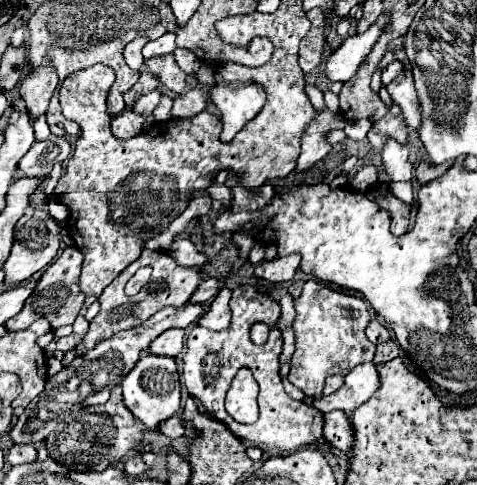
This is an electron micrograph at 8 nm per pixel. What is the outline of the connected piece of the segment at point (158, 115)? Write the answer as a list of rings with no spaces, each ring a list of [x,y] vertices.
[[[163,91],[163,99],[160,100],[159,105],[155,109],[154,118],[157,122],[165,122],[171,119],[169,110],[172,108],[173,99],[170,96],[168,96],[167,99],[165,99],[165,97],[167,97],[167,93]]]

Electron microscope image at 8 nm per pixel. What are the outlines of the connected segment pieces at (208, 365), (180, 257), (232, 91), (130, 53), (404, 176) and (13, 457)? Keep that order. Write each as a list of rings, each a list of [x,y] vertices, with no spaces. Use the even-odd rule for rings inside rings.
[[[241,285],[233,291],[231,297],[231,327],[225,331],[207,331],[205,327],[195,327],[187,337],[187,353],[183,357],[183,381],[191,395],[195,395],[209,413],[213,413],[221,423],[225,423],[233,435],[239,439],[245,439],[249,443],[257,445],[269,445],[283,451],[297,451],[305,445],[317,443],[323,437],[323,415],[315,407],[293,401],[283,385],[281,385],[281,373],[279,373],[279,355],[283,345],[283,335],[273,325],[279,319],[281,307],[279,303],[267,295],[259,293],[251,285]],[[263,321],[271,325],[271,333],[265,345],[257,347],[249,339],[249,329],[253,323]],[[241,367],[249,367],[253,371],[255,381],[259,383],[259,419],[251,425],[237,423],[227,411],[225,411],[225,393],[235,377],[235,373]]]
[[[177,239],[167,253],[171,257],[175,257],[179,265],[185,265],[185,267],[201,267],[201,265],[205,265],[205,263],[211,261],[189,239]]]
[[[215,85],[209,93],[211,101],[221,111],[223,143],[231,143],[231,139],[265,107],[265,91],[259,85],[245,85],[245,87]]]
[[[137,37],[137,39],[133,39],[127,47],[125,47],[125,51],[123,51],[123,55],[125,55],[125,61],[127,61],[127,65],[133,69],[133,71],[139,71],[141,69],[141,65],[143,65],[143,55],[141,55],[141,49],[143,49],[143,45],[147,43],[149,39],[147,37]]]
[[[389,141],[381,153],[381,159],[391,181],[411,181],[411,163],[407,145],[397,145],[395,141]]]
[[[13,445],[7,453],[7,463],[9,465],[33,463],[35,459],[37,459],[37,449],[33,445]]]

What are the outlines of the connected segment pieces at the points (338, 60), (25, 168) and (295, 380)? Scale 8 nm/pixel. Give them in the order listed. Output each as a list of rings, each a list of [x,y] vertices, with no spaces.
[[[381,15],[377,19],[377,23],[373,23],[369,27],[367,33],[353,35],[353,37],[345,39],[343,45],[329,55],[329,59],[325,63],[325,77],[331,83],[349,81],[357,73],[357,67],[363,63],[363,59],[367,57],[371,47],[375,45],[375,41],[381,35],[385,23],[387,23],[387,15]]]
[[[49,135],[45,141],[35,143],[25,157],[19,161],[19,169],[25,177],[47,179],[55,163],[63,163],[71,153],[71,145],[67,139]]]
[[[309,279],[303,285],[301,297],[295,299],[295,309],[295,353],[291,359],[293,371],[289,371],[289,381],[305,395],[321,397],[323,383],[329,375],[347,375],[355,365],[373,361],[375,345],[365,337],[371,315],[361,297]]]

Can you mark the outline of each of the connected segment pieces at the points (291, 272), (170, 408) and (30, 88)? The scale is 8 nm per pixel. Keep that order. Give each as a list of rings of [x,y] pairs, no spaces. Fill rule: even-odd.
[[[293,253],[293,255],[285,255],[285,257],[275,257],[273,261],[263,261],[257,265],[255,275],[271,281],[271,283],[283,283],[283,281],[291,281],[295,277],[295,271],[299,269],[301,263],[301,255]]]
[[[151,353],[143,355],[133,371],[123,379],[121,387],[125,407],[149,429],[157,427],[161,421],[173,417],[179,411],[179,375],[173,357],[157,357]]]
[[[41,67],[41,69],[29,69],[27,77],[21,83],[21,97],[27,103],[31,121],[37,121],[37,117],[47,113],[49,99],[57,87],[59,79],[57,73],[53,73],[51,67]]]

